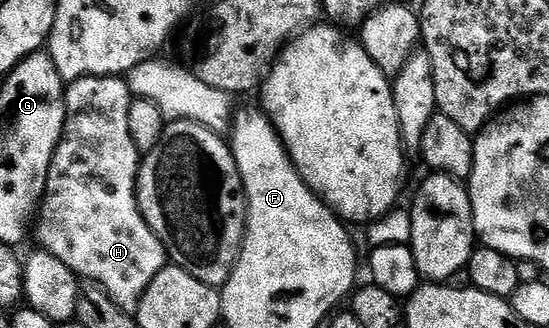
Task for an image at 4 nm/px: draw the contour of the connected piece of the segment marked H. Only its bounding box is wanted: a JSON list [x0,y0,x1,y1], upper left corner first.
[34,76,166,312]

